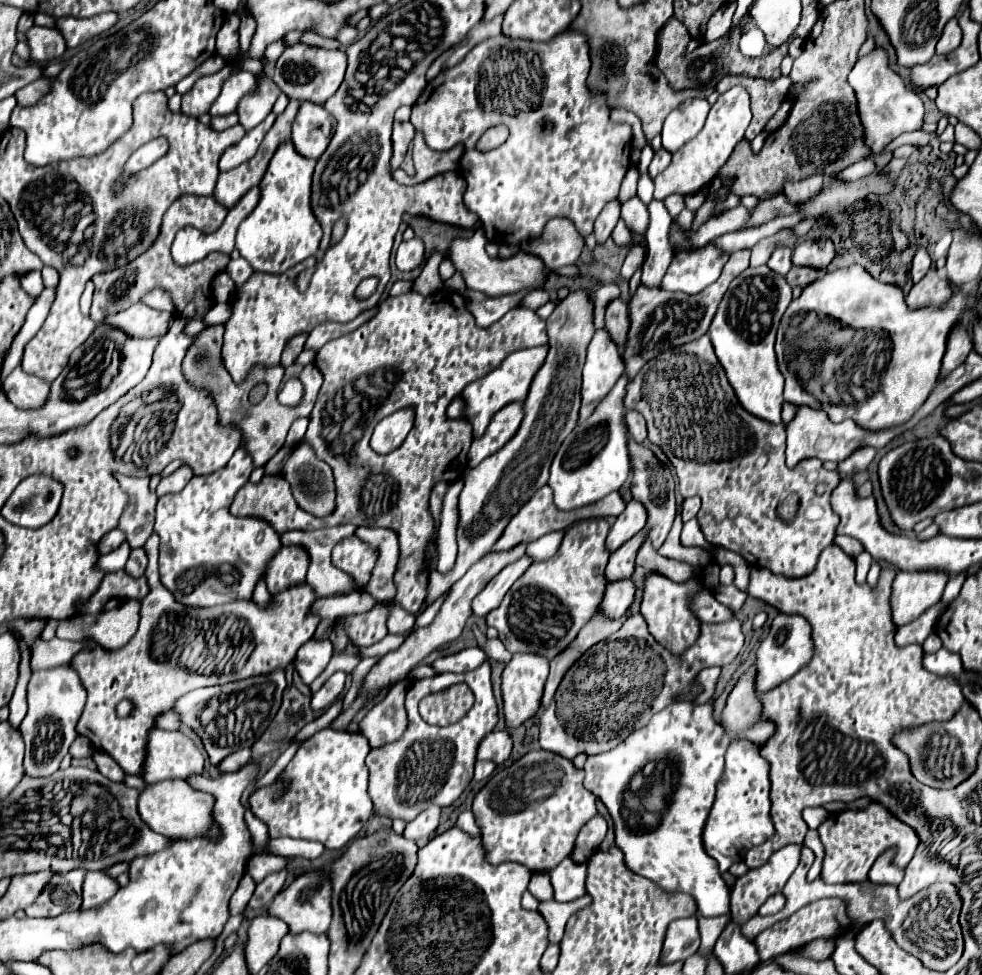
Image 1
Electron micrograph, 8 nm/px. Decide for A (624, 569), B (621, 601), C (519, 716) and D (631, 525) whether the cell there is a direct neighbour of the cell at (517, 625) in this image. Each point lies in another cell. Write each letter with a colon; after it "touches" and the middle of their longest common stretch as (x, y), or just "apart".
A: touches (605, 569)
B: touches (602, 597)
C: touches (531, 654)
D: touches (606, 540)

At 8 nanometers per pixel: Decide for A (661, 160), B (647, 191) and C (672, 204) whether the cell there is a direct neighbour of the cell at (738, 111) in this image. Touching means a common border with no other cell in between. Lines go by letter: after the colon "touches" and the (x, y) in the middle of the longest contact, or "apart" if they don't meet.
A: touches (665, 167)
B: touches (653, 188)
C: touches (672, 194)

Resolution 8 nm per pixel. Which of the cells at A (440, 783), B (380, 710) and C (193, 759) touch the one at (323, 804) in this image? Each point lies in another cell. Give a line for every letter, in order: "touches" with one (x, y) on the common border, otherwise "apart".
A: touches (368, 782)
B: touches (366, 739)
C: apart

